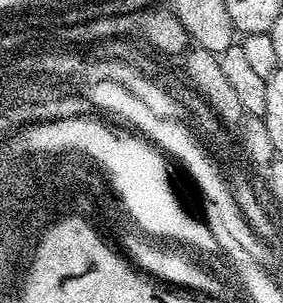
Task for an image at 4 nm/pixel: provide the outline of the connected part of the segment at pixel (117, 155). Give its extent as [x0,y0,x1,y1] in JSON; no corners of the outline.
[101,133,217,245]

